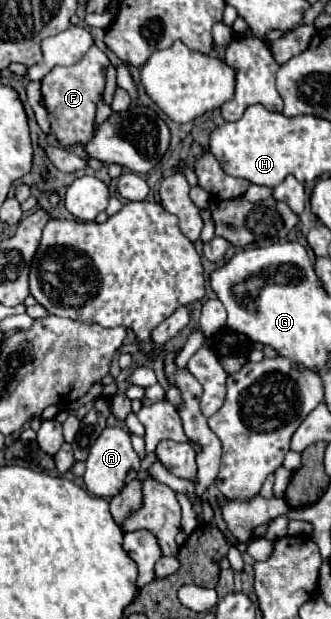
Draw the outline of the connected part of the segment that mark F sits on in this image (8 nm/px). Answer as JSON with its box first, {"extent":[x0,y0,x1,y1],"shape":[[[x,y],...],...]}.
{"extent":[41,45,109,147],"shape":[[[95,45],[83,55],[83,59],[71,67],[53,67],[41,81],[41,95],[47,105],[53,133],[63,147],[75,143],[87,143],[95,127],[95,105],[105,87],[105,69],[109,65],[107,55]]]}

